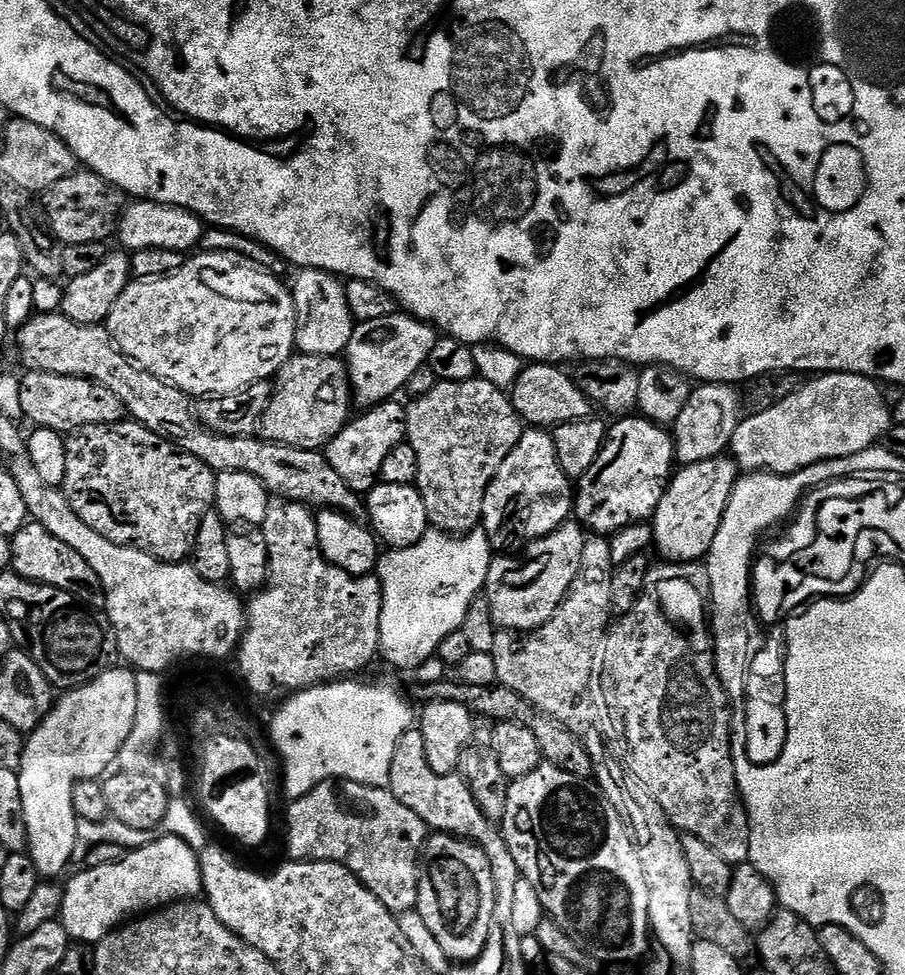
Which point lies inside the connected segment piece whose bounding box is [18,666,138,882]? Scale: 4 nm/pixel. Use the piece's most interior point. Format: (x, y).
(83, 735)

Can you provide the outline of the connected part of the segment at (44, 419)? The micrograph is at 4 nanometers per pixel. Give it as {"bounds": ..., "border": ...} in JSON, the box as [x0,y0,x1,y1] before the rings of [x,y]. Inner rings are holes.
{"bounds":[20,372,125,434],"border":[[[45,372],[23,373],[20,382],[22,414],[29,425],[49,428],[61,434],[77,432],[79,428],[89,428],[99,424],[118,424],[125,419],[124,403],[118,394],[98,386],[98,382],[86,378],[70,378],[62,374]]]}

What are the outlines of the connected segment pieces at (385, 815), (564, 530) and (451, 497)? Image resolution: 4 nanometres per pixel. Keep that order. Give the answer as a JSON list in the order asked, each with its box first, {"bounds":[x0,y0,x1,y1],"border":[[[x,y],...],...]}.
[{"bounds":[288,780,430,914],"border":[[[327,780],[304,796],[295,797],[288,808],[288,852],[293,861],[325,860],[348,868],[394,914],[413,911],[420,893],[420,865],[426,841],[430,835],[427,824],[402,806],[388,788],[375,788],[353,780]]]},{"bounds":[484,522,585,634],"border":[[[569,522],[541,540],[531,541],[524,556],[497,555],[493,559],[484,587],[497,629],[523,634],[541,628],[554,618],[572,583],[581,579],[584,536],[585,529],[579,523]]]},{"bounds":[406,378,526,534],"border":[[[479,378],[466,382],[437,382],[425,397],[413,399],[407,405],[407,410],[406,443],[414,450],[414,454],[418,454],[415,487],[420,489],[426,502],[429,525],[449,534],[467,534],[473,531],[481,523],[484,495],[490,482],[526,431],[520,415],[514,410],[509,393]]]}]

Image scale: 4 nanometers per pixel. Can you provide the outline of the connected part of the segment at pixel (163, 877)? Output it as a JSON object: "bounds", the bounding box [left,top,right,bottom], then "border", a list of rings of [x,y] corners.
{"bounds":[58,835,201,946],"border":[[[161,835],[151,844],[131,849],[121,856],[124,857],[113,864],[96,864],[78,873],[66,884],[58,920],[68,931],[69,941],[81,940],[84,944],[95,946],[125,922],[141,914],[201,895],[200,857],[187,840]]]}

